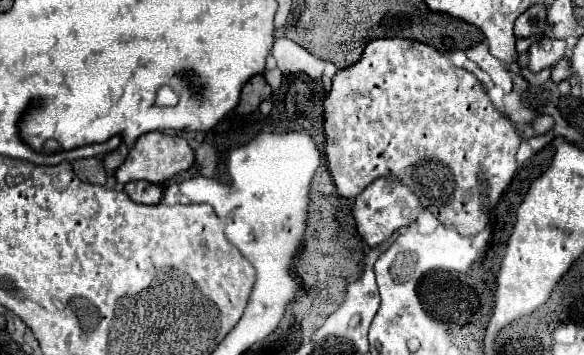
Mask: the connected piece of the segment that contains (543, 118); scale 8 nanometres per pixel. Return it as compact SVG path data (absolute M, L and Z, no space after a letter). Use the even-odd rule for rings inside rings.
M536 115L536 119L532 121L532 129L536 133L546 133L552 125L554 125L554 119L550 115Z

